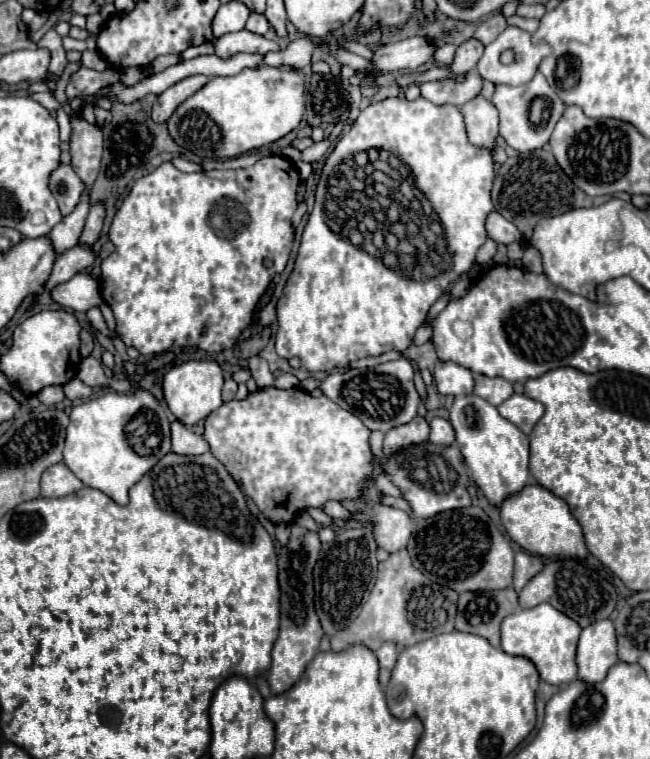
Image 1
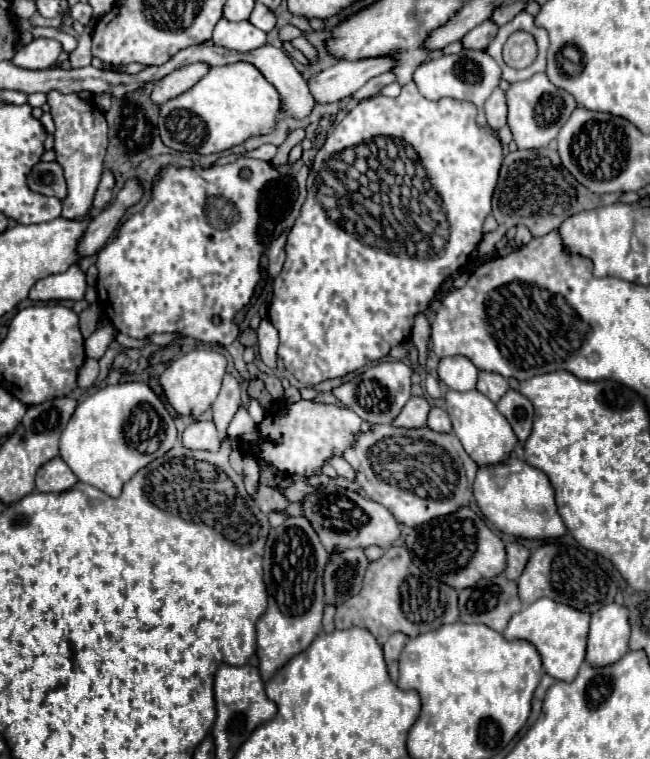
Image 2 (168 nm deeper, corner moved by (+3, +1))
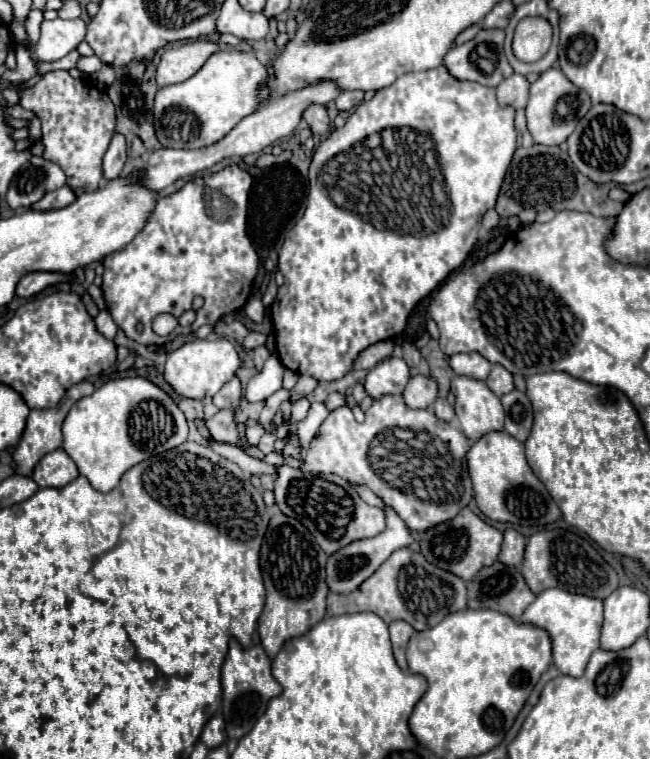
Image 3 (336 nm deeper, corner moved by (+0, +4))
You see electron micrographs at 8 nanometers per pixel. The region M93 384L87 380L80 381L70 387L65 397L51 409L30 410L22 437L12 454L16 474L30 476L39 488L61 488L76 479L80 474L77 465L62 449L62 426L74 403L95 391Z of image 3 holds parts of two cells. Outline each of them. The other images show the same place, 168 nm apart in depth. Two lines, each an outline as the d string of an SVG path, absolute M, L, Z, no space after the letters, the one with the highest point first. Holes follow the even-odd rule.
M87 380L80 381L80 383L70 387L70 389L67 390L67 394L65 394L65 397L63 397L57 405L51 407L51 409L30 410L22 437L12 454L16 464L16 474L31 476L33 468L41 458L47 455L47 453L51 453L51 451L62 448L63 422L67 418L67 414L69 414L71 407L77 400L80 400L81 397L89 396L95 391L93 384L94 383Z
M59 448L41 458L30 477L39 488L61 488L71 483L79 474L73 459Z

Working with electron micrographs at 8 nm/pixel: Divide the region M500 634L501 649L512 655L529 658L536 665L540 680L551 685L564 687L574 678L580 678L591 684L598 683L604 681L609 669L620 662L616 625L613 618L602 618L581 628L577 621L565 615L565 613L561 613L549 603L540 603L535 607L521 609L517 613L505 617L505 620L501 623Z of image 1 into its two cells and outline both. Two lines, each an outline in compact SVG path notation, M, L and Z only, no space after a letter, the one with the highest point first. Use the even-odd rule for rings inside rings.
M540 603L505 617L500 627L500 646L506 653L533 661L540 680L564 687L574 678L578 678L576 653L580 633L582 628L577 621L561 613L549 603Z
M602 618L582 628L576 653L578 678L591 684L604 681L609 669L617 662L620 662L620 659L618 657L616 625L613 618Z

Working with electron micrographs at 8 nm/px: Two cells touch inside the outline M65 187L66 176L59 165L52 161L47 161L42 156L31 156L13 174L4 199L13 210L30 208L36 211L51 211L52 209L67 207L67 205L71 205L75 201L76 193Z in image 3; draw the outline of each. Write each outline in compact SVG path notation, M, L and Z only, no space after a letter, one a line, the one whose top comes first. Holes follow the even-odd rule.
M31 156L13 174L4 199L13 210L30 208L47 193L65 189L66 176L59 165L42 156Z
M60 189L47 193L39 202L36 202L30 209L36 211L51 211L52 209L61 209L71 205L75 201L76 193L70 189Z

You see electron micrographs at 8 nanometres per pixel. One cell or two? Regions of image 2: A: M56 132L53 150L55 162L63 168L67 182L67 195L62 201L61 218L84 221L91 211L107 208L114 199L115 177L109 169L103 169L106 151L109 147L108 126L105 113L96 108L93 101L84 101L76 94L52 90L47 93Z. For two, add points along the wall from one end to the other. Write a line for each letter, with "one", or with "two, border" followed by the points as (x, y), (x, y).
A: two, border (104, 170), (93, 195), (92, 209)

